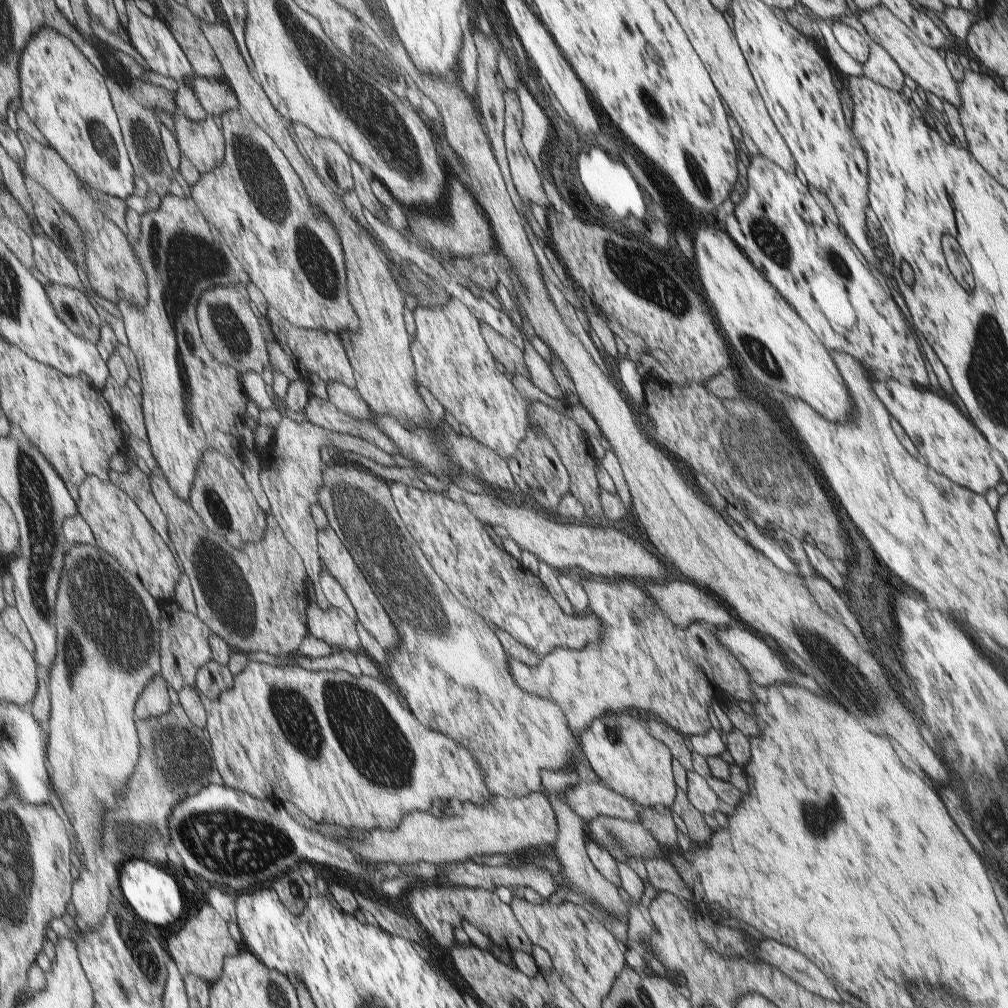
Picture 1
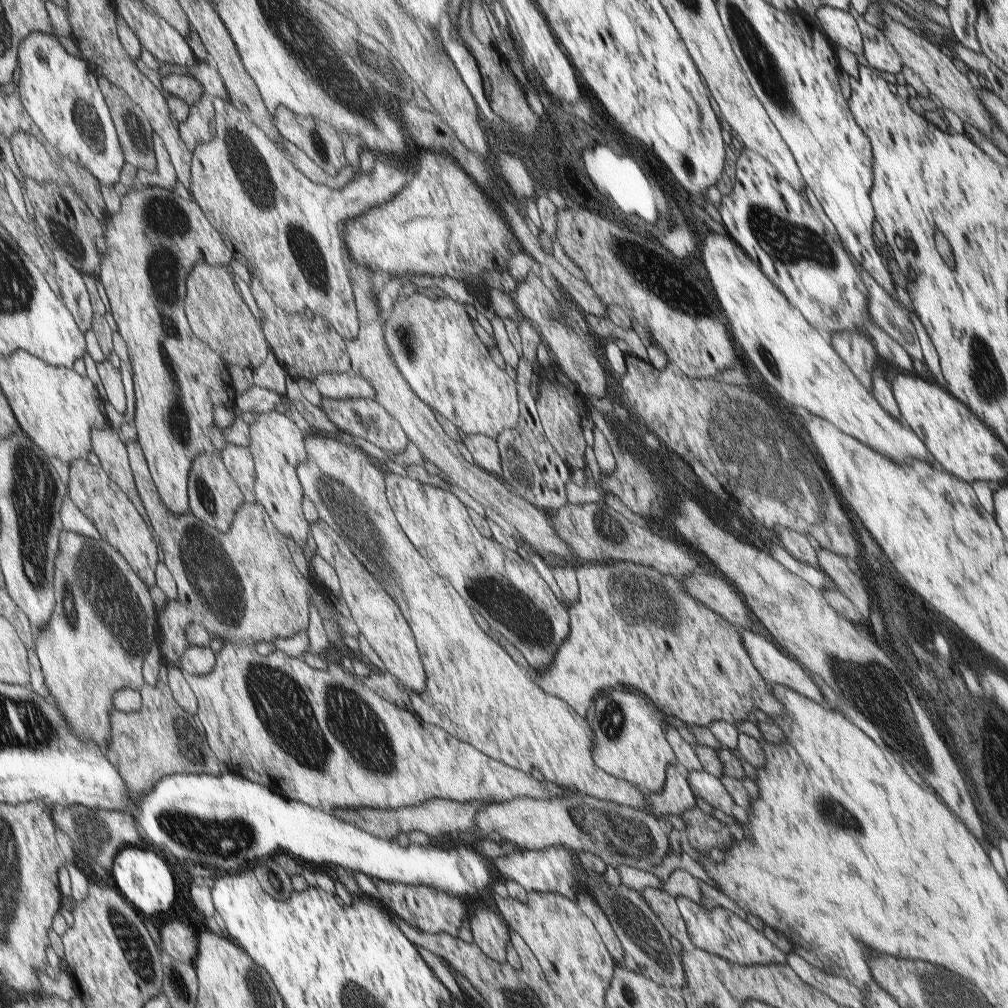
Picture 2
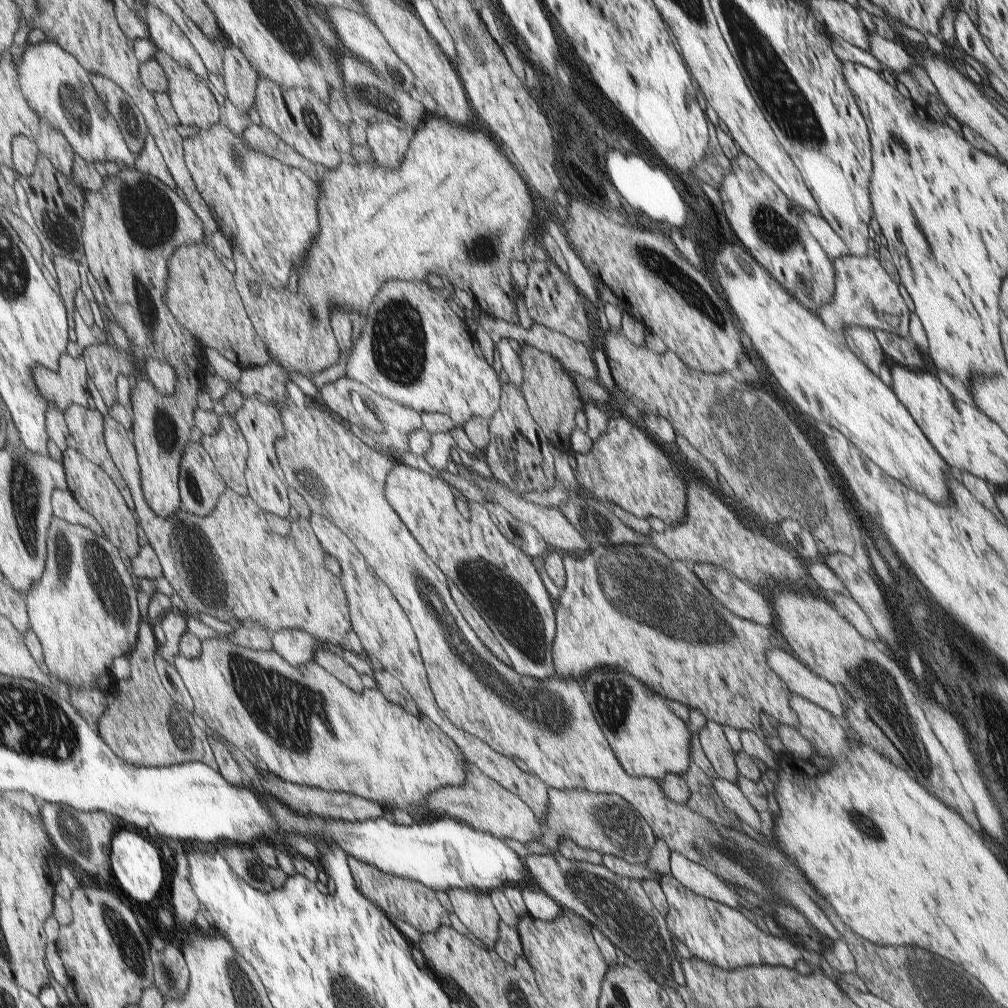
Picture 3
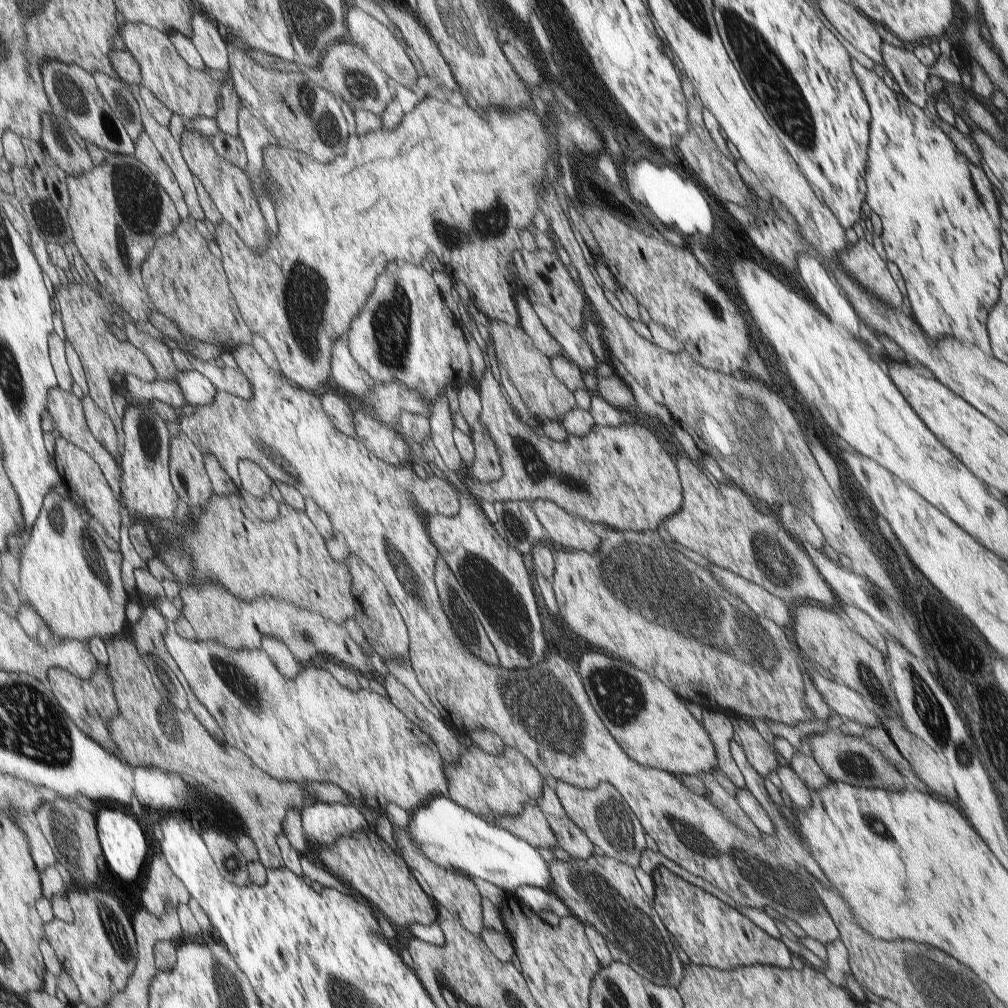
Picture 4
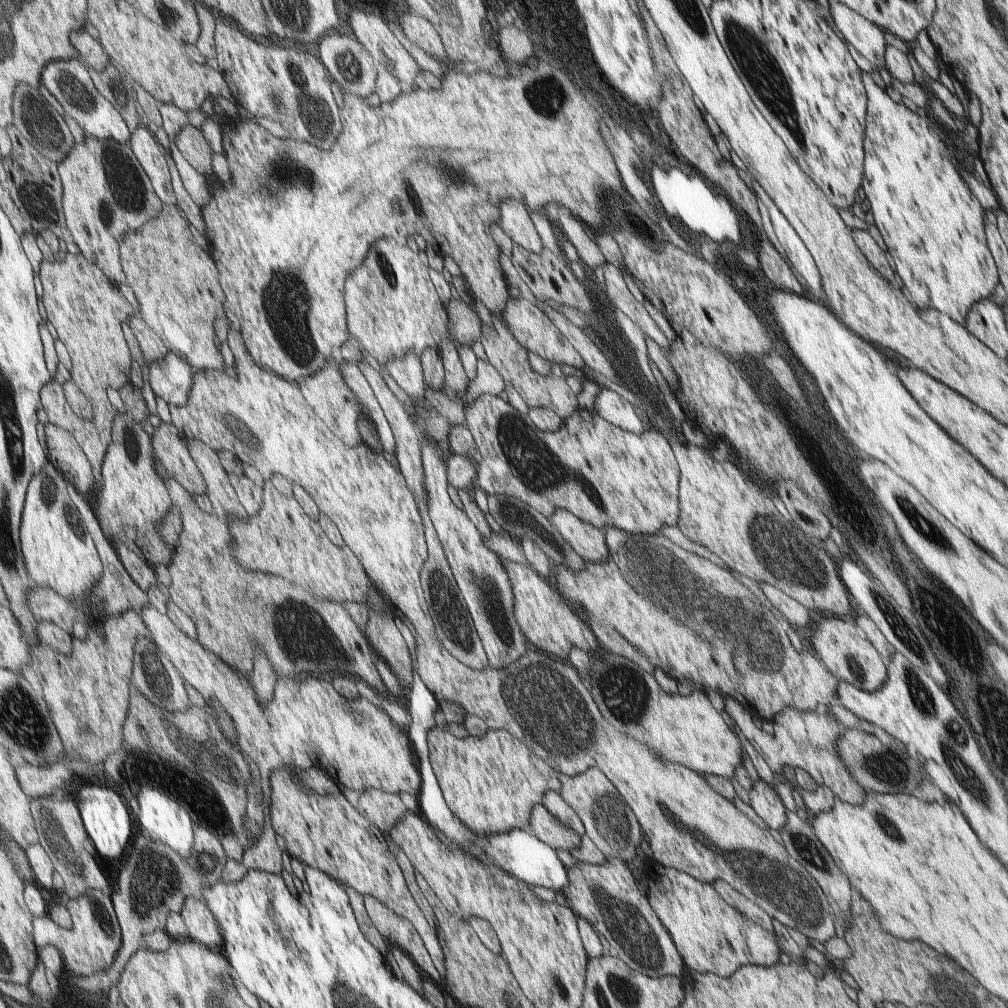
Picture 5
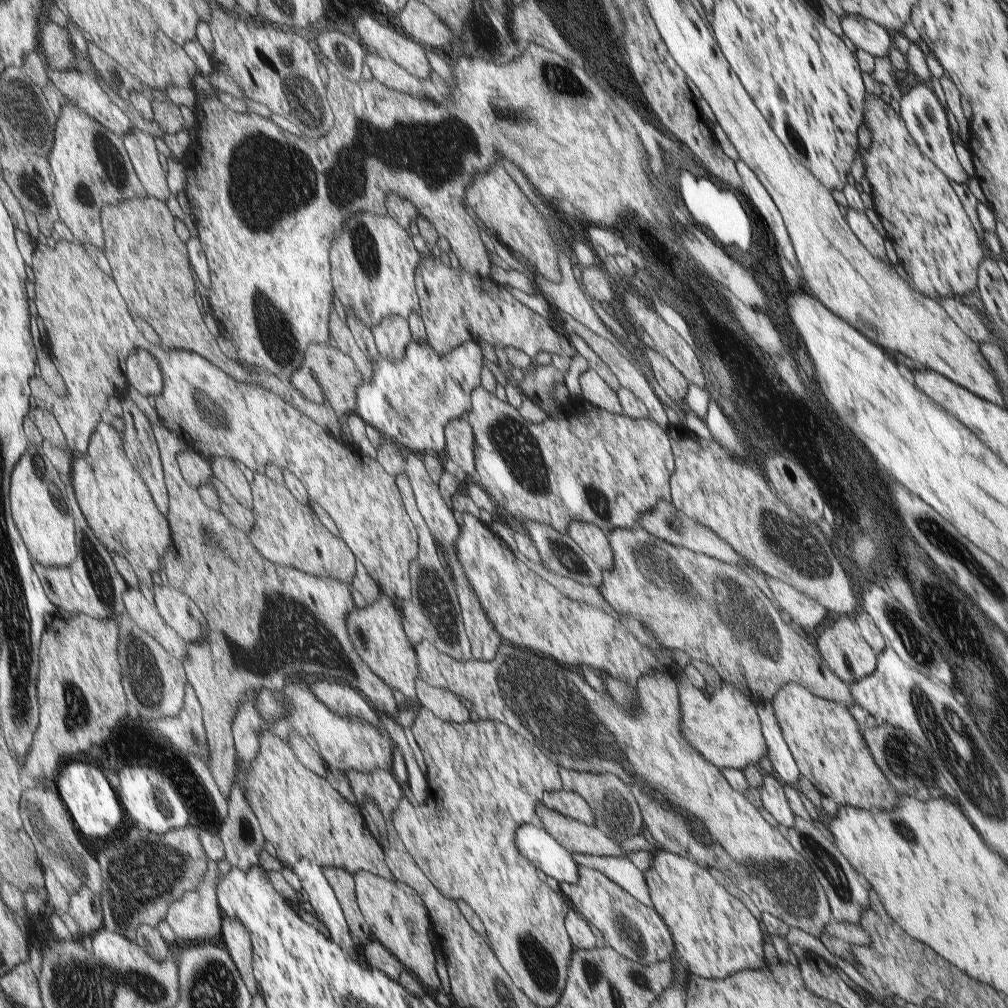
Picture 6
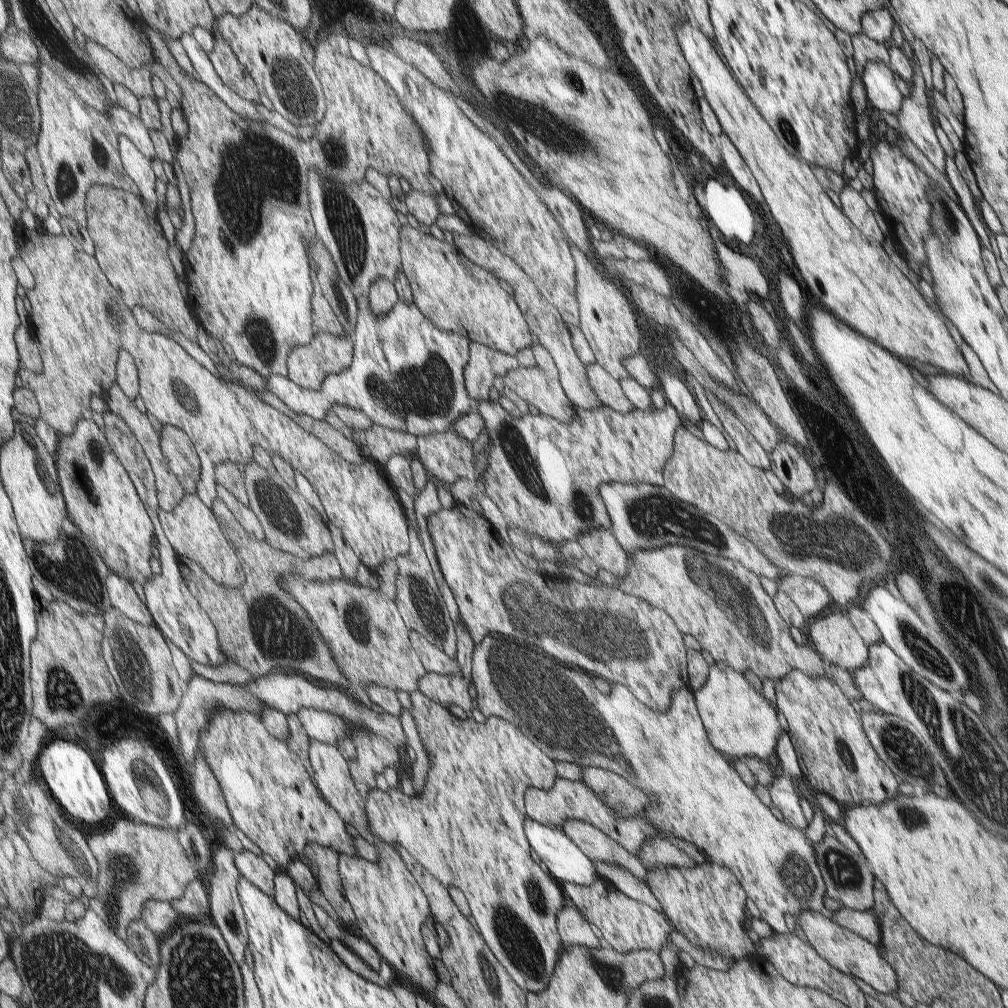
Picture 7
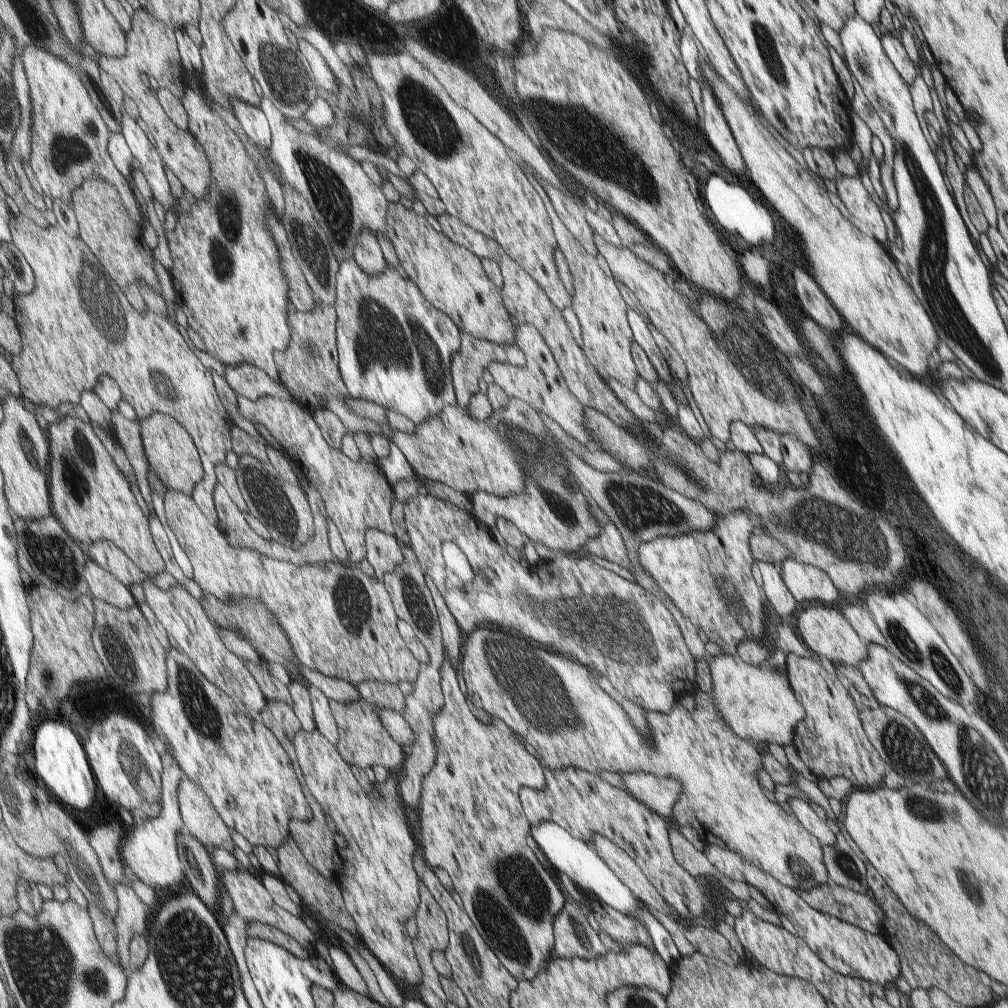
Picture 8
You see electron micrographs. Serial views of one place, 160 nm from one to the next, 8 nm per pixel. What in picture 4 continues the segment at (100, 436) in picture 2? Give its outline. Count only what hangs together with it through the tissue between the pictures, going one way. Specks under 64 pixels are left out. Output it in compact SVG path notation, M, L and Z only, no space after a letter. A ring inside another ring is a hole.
M57 390L49 396L49 410L55 418L55 432L65 437L69 442L75 444L79 448L86 450L93 458L97 461L97 464L101 466L102 471L105 473L109 484L114 490L115 496L119 502L126 504L126 500L122 495L122 470L120 464L117 462L117 459L97 440L97 437L93 434L93 431L90 429L86 412L84 409L84 402L77 398L75 394L66 391L66 390Z

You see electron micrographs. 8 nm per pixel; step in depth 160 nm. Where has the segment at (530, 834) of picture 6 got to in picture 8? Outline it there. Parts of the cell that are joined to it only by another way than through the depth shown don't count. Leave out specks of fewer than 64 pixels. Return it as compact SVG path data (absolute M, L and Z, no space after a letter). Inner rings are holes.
M552 822L534 824L532 826L532 835L532 843L541 850L552 870L557 874L565 874L581 891L586 890L591 892L591 894L597 895L597 898L600 898L603 903L608 904L616 911L637 917L645 925L645 928L652 937L652 948L654 952L664 959L667 966L672 966L673 963L680 959L681 956L678 953L678 949L671 940L671 936L665 926L659 924L656 919L648 913L644 908L645 904L633 896L629 888L607 868L607 865L595 854L595 851L589 844L578 839L576 836L570 835L564 827L560 827Z

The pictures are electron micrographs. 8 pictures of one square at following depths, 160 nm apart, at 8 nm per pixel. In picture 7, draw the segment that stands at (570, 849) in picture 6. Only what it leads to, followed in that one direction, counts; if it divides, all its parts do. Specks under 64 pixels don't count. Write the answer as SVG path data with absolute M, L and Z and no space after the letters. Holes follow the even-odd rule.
M567 819L560 824L559 829L591 861L615 863L645 883L647 870L636 855L619 846L593 824Z

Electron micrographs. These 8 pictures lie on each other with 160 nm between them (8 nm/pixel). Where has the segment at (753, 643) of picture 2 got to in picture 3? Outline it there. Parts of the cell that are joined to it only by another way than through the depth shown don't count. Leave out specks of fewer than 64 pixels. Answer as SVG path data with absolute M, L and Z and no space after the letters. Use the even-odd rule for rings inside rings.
M773 647L773 650L768 650L764 660L769 668L785 682L789 692L816 703L817 706L843 720L845 696L842 692L835 692L830 682L813 674L793 654L787 654L779 648Z

